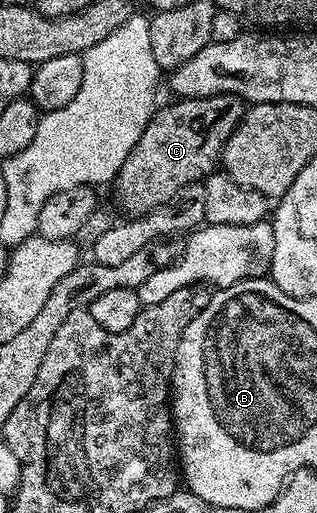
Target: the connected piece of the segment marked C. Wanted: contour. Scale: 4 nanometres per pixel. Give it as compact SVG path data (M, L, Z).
M233 94L182 98L173 103L173 106L161 105L153 113L138 144L134 144L130 156L126 156L122 168L115 176L116 202L125 210L125 215L149 214L154 208L166 204L184 186L189 186L192 182L203 183L204 179L221 165L224 146L244 121L246 103L244 99Z

